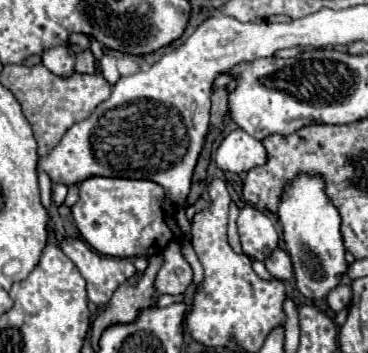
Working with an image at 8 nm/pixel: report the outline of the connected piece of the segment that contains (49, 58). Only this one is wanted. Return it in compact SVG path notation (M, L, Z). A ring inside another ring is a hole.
M54 46L42 52L42 64L58 76L70 76L74 72L74 60L70 46Z

